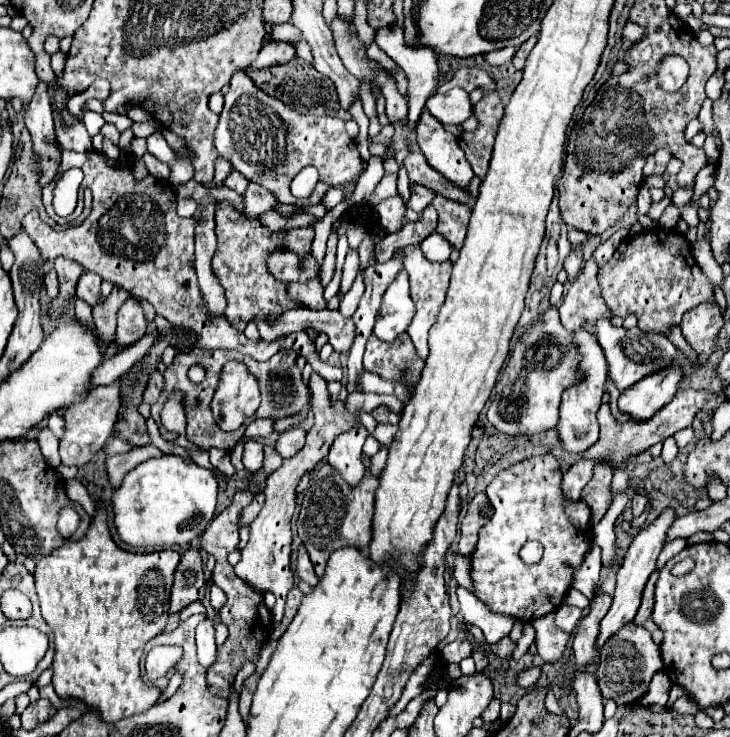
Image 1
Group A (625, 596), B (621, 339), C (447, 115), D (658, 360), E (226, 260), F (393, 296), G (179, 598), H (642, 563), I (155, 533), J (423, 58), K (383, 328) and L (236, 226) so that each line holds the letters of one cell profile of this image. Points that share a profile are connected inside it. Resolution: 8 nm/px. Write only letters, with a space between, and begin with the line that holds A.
A H
B D
C
E L
F K
G
I
J

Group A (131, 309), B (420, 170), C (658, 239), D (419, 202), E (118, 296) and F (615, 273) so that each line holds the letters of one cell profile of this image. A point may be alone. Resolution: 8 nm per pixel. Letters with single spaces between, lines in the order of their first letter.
A
B
C F
D
E

